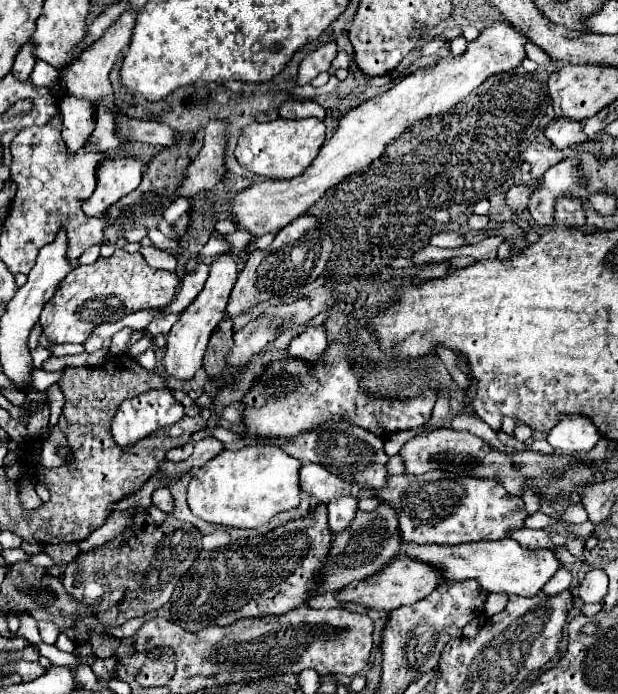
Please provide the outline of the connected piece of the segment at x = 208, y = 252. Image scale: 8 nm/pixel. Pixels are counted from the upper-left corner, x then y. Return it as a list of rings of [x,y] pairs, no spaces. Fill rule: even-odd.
[[[223,236],[210,237],[208,242],[204,245],[198,256],[216,256],[226,252],[232,252],[232,245],[227,242]]]

